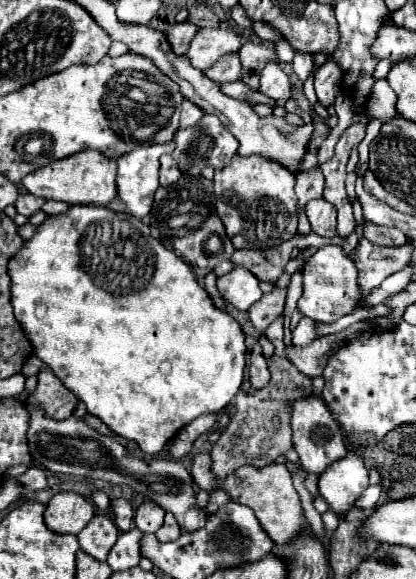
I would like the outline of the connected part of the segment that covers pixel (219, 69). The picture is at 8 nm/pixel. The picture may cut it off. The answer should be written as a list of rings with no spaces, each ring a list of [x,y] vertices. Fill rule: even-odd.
[[[222,57],[214,63],[214,67],[210,67],[208,71],[204,71],[206,77],[210,77],[216,83],[234,83],[234,81],[242,81],[242,63],[240,57]]]

